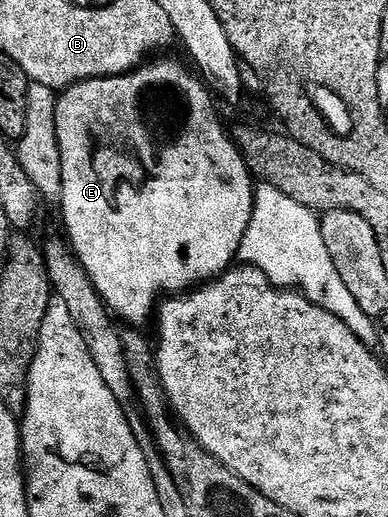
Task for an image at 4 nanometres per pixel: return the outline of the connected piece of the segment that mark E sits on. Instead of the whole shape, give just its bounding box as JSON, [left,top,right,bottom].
[56,57,254,325]

